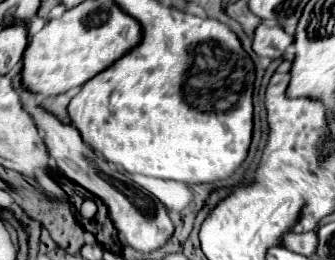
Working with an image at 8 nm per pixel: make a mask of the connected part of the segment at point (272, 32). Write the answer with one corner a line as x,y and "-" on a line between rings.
259,24
253,38
253,50
263,58
281,58
287,46
293,44
293,36
287,34
281,26
267,26

